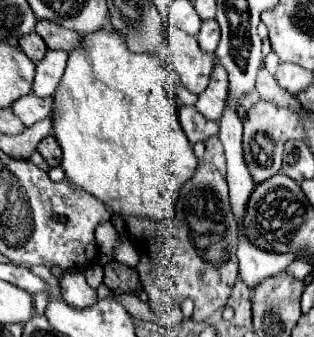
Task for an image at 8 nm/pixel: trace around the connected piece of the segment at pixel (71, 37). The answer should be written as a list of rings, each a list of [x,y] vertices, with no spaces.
[[[37,20],[35,32],[45,40],[49,50],[65,50],[71,52],[79,46],[79,34],[73,30],[67,30],[51,20]]]

